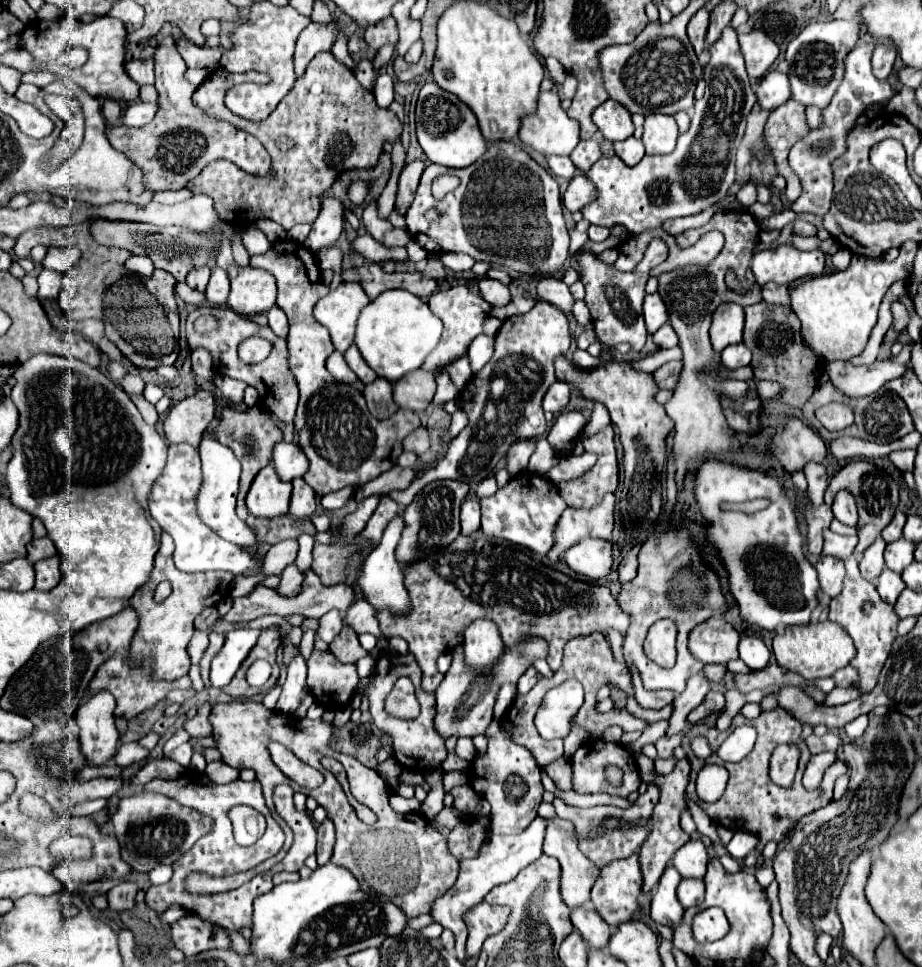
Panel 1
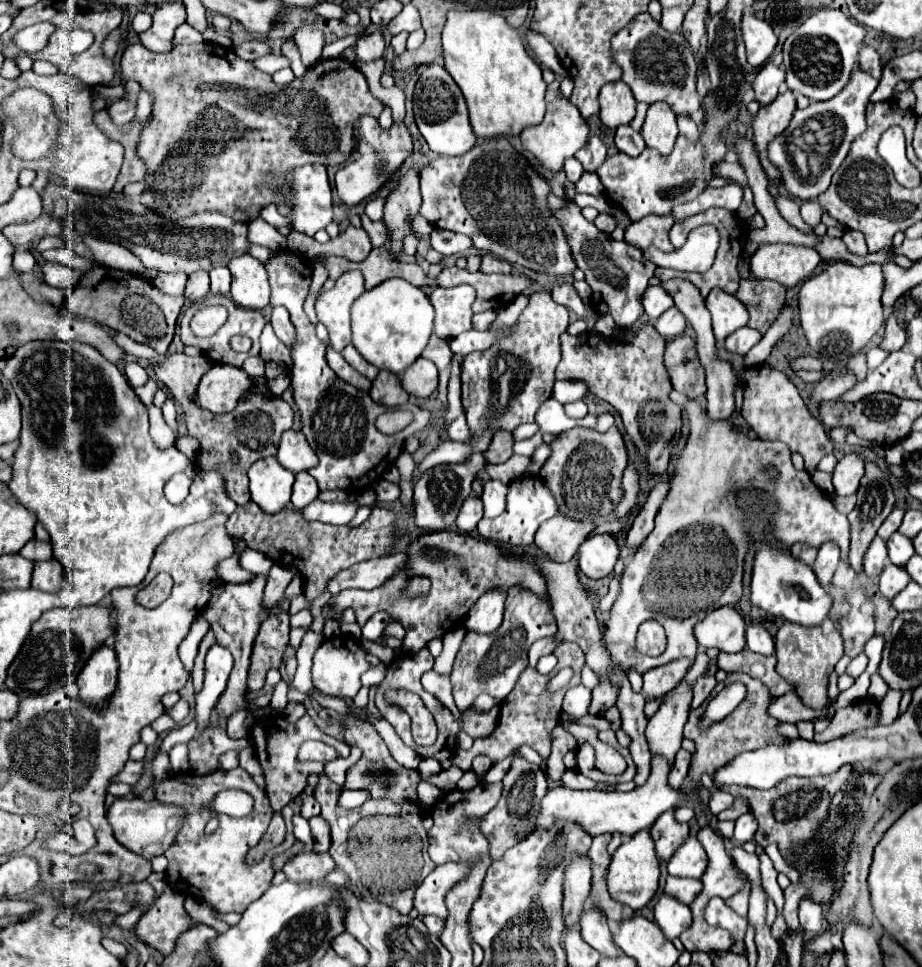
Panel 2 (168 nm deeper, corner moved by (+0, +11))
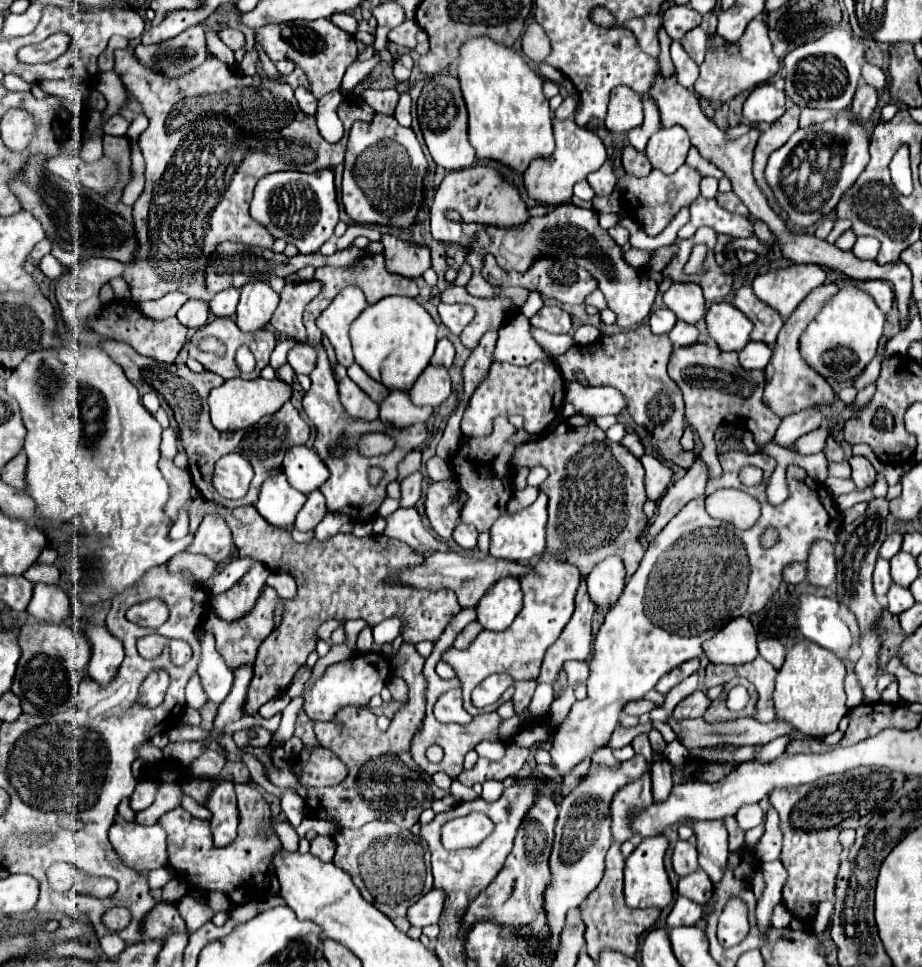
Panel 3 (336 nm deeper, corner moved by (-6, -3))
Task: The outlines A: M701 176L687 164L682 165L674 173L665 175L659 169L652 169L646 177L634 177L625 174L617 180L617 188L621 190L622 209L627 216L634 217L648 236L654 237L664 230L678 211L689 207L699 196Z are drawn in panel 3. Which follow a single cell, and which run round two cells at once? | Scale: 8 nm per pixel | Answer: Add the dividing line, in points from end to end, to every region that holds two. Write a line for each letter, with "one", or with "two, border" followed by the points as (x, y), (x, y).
A: one

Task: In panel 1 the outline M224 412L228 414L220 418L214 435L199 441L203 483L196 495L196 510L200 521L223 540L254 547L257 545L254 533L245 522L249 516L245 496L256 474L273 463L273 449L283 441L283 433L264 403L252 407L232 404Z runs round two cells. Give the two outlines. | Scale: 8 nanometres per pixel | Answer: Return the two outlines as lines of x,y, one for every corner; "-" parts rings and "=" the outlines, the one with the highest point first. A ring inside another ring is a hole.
264,403
247,407
244,404
232,404
224,408
224,414
219,420
218,426
214,430
214,437
220,441
220,444
225,444
232,449
238,461
241,464
241,475
237,497
237,506
235,508
236,516
242,521
246,521
249,516
248,508
245,504
245,496
248,493
252,481
254,481
256,474
261,472
262,468
273,463
273,449
277,443
283,441
283,433
281,429
276,426
276,420
=
213,435
200,438
199,454
201,456
201,469
203,475
202,487
196,495
196,510
199,513
200,521
213,530
227,542
233,542
241,547
256,546
257,542
254,533
246,524
236,516
238,492
240,491
241,464
231,448
220,444

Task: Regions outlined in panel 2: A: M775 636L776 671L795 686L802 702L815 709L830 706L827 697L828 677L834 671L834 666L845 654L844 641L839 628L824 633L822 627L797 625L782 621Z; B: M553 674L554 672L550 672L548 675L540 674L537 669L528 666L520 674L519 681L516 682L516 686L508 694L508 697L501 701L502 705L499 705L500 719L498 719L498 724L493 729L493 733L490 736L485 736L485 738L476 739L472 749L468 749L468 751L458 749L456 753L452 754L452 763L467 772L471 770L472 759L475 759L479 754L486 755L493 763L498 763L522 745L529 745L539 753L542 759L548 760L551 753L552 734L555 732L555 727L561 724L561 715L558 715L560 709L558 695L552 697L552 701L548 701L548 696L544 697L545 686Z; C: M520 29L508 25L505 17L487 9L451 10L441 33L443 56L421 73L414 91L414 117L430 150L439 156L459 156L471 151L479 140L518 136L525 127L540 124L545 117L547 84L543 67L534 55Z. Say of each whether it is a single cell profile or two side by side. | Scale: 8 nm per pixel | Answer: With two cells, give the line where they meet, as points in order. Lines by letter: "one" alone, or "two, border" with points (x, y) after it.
A: one
B: one
C: two, border (441, 60), (442, 67), (463, 95), (467, 106), (469, 124), (473, 133), (479, 139)

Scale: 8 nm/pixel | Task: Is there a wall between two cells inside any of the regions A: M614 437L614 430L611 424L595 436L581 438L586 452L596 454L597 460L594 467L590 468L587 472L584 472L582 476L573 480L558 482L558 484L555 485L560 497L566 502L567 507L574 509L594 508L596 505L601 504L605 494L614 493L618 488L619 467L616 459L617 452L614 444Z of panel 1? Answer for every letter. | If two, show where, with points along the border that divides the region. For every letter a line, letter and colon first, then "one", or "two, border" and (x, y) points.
A: one

